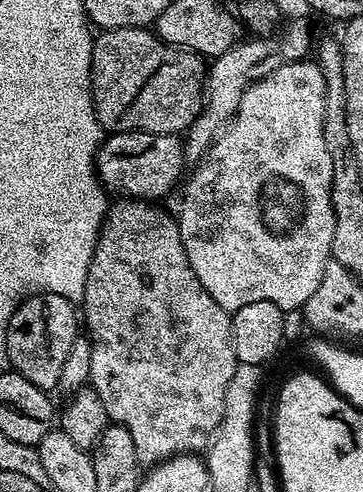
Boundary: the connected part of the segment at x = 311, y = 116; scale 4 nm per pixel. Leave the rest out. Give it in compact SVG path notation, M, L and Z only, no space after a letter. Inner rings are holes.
M285 60L280 66L254 82L245 90L241 97L241 103L237 109L237 115L225 129L218 134L209 153L196 163L193 176L184 183L185 199L181 202L181 214L179 213L179 225L181 239L187 252L187 260L203 288L219 304L219 308L227 311L243 308L243 304L255 304L259 300L267 300L275 304L283 311L300 311L307 300L319 288L319 280L323 280L323 268L331 260L333 248L333 233L335 232L335 216L331 208L331 176L333 175L333 161L331 152L327 148L325 139L325 81L321 69L313 60Z

